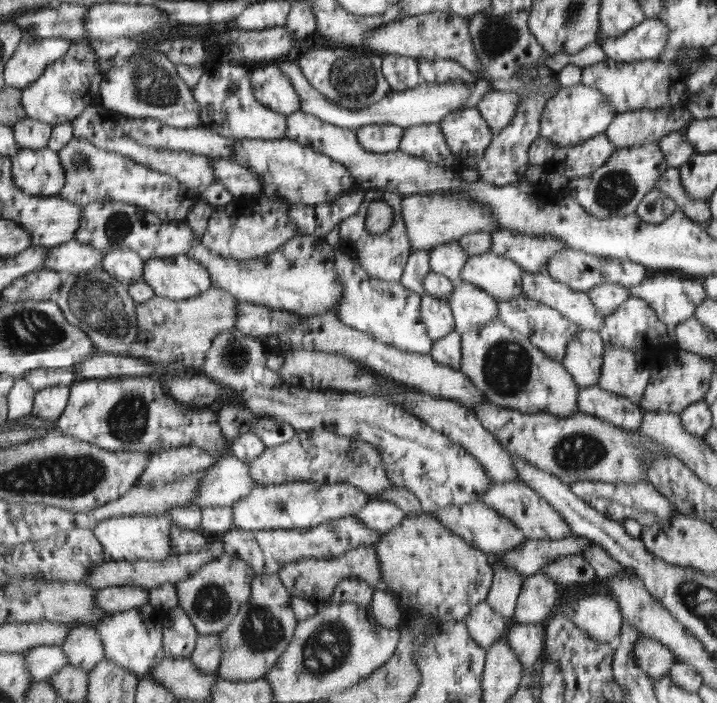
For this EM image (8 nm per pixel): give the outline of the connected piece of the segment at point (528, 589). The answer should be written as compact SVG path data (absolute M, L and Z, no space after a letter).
M537 572L524 578L512 623L545 623L554 613L558 586L546 574Z

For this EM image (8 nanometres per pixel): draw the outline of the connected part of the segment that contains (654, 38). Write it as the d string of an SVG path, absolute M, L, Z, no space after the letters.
M645 19L622 37L607 39L600 44L608 59L617 62L658 60L665 52L669 28L662 19Z

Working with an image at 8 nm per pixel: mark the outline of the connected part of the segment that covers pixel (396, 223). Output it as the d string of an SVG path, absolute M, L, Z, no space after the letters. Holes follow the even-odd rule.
M367 190L364 194L364 200L358 208L358 212L352 216L348 216L339 223L340 231L340 251L354 262L358 262L360 266L364 267L374 278L388 282L400 282L402 273L405 272L405 266L409 262L409 257L412 256L413 244L406 234L405 219L402 218L402 194L394 194L390 191ZM374 200L384 200L388 206L392 206L394 210L394 217L392 217L392 225L390 229L384 233L370 233L366 227L366 214L369 213L370 202Z

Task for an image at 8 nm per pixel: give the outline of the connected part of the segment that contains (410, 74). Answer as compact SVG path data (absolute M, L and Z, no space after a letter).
M383 54L382 71L392 91L408 91L420 85L417 58Z

